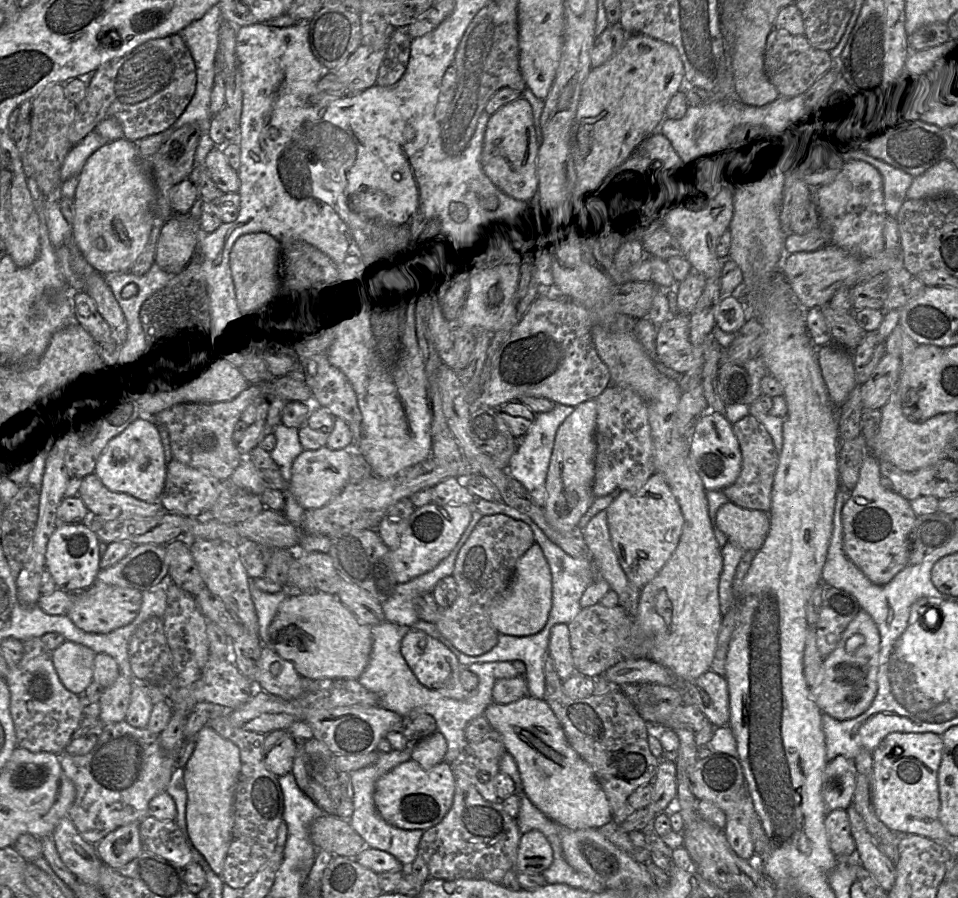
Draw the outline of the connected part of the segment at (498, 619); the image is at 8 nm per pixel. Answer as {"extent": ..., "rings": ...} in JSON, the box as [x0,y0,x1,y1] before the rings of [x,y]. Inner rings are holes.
{"extent":[488,543,552,637],"rings":[[[534,543],[518,560],[507,589],[494,599],[488,609],[490,621],[499,634],[525,637],[540,632],[552,606],[552,575],[542,548]]]}

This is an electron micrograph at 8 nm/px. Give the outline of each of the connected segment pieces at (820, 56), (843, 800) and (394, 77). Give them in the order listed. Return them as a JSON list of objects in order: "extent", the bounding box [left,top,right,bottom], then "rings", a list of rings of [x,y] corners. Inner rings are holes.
[{"extent":[764,29,831,98],"rings":[[[773,29],[768,35],[764,51],[764,67],[770,82],[780,97],[793,98],[806,91],[831,67],[829,52],[814,48],[805,36],[790,35]]]},{"extent":[822,756,857,814],"rings":[[[838,756],[828,762],[822,779],[822,797],[827,814],[847,810],[856,788],[857,770],[853,760]]]},{"extent":[376,28,412,87],"rings":[[[408,28],[393,29],[376,85],[390,87],[403,77],[410,60],[412,40]]]}]

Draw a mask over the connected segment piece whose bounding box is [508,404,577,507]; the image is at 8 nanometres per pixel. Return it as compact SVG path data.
M556 404L547 412L537 414L537 418L527 434L522 438L508 464L509 474L518 480L529 492L534 504L544 507L547 499L546 479L559 427L577 406Z

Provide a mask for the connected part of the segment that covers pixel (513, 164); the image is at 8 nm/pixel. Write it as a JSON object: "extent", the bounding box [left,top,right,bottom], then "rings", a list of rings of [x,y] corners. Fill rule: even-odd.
{"extent":[482,97,538,201],"rings":[[[520,97],[490,116],[482,151],[482,168],[495,186],[512,200],[529,201],[538,187],[538,145],[531,104]]]}

